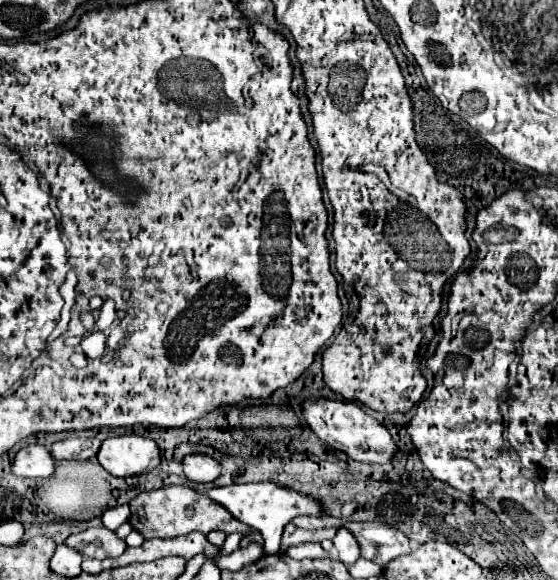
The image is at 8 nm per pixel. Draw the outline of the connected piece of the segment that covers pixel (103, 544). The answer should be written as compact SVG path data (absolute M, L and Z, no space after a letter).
M91 527L77 535L71 535L65 541L69 547L81 551L87 557L93 559L105 559L105 557L119 557L127 549L125 539L117 537L107 527Z

